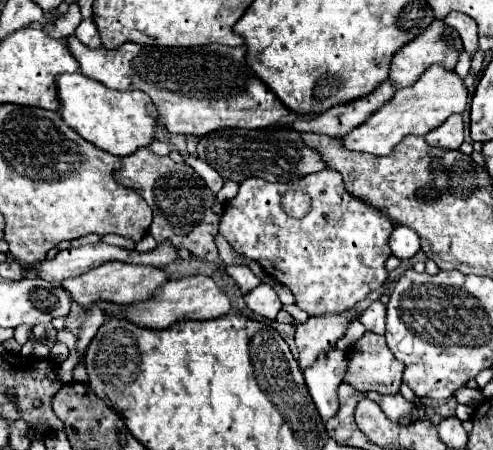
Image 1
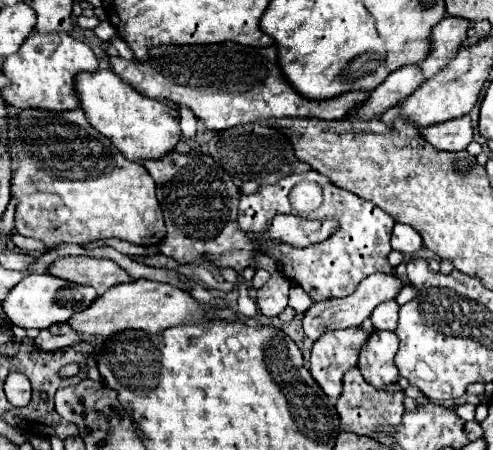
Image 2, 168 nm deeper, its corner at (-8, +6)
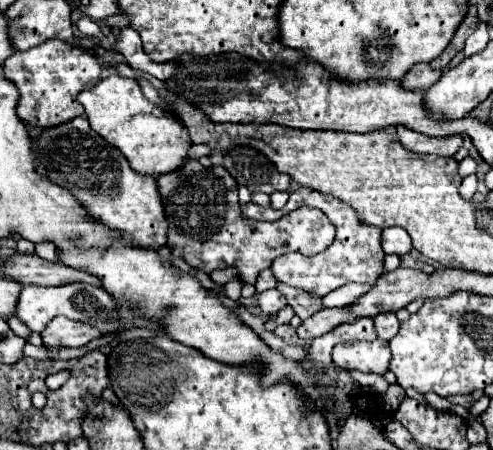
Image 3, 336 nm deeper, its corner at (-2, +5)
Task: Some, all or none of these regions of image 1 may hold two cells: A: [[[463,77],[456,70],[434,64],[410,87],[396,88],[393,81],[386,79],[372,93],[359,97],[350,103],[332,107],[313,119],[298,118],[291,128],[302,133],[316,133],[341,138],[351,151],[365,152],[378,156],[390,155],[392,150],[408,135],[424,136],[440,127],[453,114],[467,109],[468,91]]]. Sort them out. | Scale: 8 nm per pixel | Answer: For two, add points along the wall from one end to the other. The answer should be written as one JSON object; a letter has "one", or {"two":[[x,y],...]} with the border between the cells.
{"A":{"two":[[397,88],[386,102],[361,124],[341,138]]}}

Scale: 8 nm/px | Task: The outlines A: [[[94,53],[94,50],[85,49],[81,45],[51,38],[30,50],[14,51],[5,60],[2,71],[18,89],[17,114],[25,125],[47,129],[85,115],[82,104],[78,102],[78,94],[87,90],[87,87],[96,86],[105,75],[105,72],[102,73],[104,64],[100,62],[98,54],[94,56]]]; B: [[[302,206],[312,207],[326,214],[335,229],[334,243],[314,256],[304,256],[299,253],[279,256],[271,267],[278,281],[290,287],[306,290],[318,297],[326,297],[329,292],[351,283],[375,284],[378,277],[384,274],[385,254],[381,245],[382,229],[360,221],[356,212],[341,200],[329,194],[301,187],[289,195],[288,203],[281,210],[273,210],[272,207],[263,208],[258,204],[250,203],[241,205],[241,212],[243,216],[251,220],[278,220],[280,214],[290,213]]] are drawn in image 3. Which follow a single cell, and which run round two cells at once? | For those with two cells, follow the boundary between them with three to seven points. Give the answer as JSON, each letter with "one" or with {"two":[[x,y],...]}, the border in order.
{"A":"one","B":"one"}

